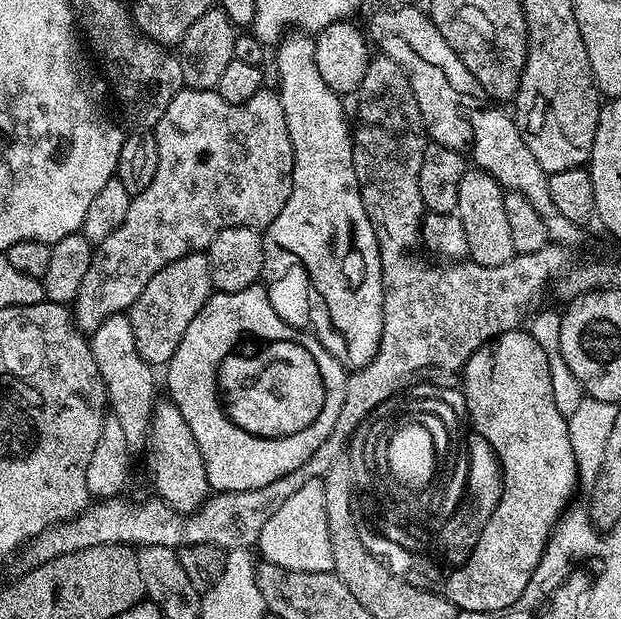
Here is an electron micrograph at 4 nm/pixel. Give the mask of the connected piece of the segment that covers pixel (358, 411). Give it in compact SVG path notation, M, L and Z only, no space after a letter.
M378 54L378 55L375 55L373 57L373 59L371 59L370 65L368 66L368 70L364 74L364 82L362 83L362 86L361 86L361 89L360 89L360 97L361 96L362 96L362 101L360 101L359 104L358 104L358 124L357 124L357 120L356 120L356 123L353 125L353 128L352 128L352 139L353 139L353 142L354 142L354 173L356 174L356 178L358 179L358 193L360 194L360 198L364 202L364 210L368 214L368 218L370 219L370 221L372 222L372 226L374 227L374 233L376 234L376 238L378 239L378 249L380 250L380 266L382 267L382 293L384 294L384 306L382 307L382 337L380 338L380 346L376 350L376 354L372 358L372 362L368 366L364 366L363 368L353 369L353 371L351 371L349 373L349 375L347 375L347 377L346 377L346 389L344 390L344 406L340 406L340 418L336 418L336 426L332 426L332 434L328 434L328 438L324 438L324 442L320 442L320 446L316 446L316 454L312 454L312 458L308 458L308 462L304 462L304 466L300 466L296 470L292 470L292 474L284 474L284 478L280 478L276 482L268 482L268 486L260 486L256 490L240 490L239 492L214 492L213 494L206 497L206 501L204 501L204 503L201 506L199 506L197 512L191 512L191 513L175 512L173 508L168 507L168 505L166 505L164 503L164 501L162 501L160 499L157 499L157 498L151 498L151 500L144 501L143 504L139 506L139 508L137 508L137 506L134 505L134 504L121 504L121 502L120 502L121 499L118 499L118 498L111 498L109 500L104 500L104 501L101 501L101 502L91 502L91 503L87 504L86 509L83 510L80 515L74 517L73 520L67 520L67 521L65 521L65 522L63 522L63 523L61 523L61 524L59 524L55 527L49 528L48 530L44 530L42 533L39 534L39 536L34 537L34 539L31 540L29 544L25 545L24 551L21 553L21 556L23 555L22 560L23 560L24 563L26 563L26 566L33 566L35 564L43 564L44 562L48 562L52 558L60 558L64 554L72 554L73 552L79 552L80 550L88 550L88 546L104 546L105 544L129 544L131 546L141 546L141 545L146 545L146 546L168 546L169 548L172 548L172 549L175 549L175 550L181 550L181 549L187 548L188 546L196 546L197 544L214 544L218 548L225 548L227 550L229 550L231 548L253 549L255 547L255 545L257 545L258 539L260 538L260 530L264 530L264 526L266 525L266 523L268 523L268 518L272 518L272 514L276 514L276 510L280 510L280 506L284 506L284 502L288 502L288 498L292 498L292 494L296 494L296 490L300 490L300 486L304 486L304 482L312 482L313 480L321 480L322 477L325 476L326 471L328 470L328 466L332 466L332 462L336 462L336 458L338 456L343 455L343 453L345 453L347 451L346 443L349 442L350 435L352 435L353 432L356 431L358 427L359 427L358 428L358 431L359 431L359 429L361 429L363 427L364 422L369 421L370 415L373 414L373 412L378 409L378 405L382 404L385 400L390 400L394 396L405 393L405 391L404 391L405 388L410 388L410 387L413 386L413 384L422 384L422 383L425 382L425 380L438 380L438 379L441 378L441 376L450 376L450 375L452 375L453 372L454 372L454 375L458 374L458 373L461 373L461 371L462 371L462 369L465 365L466 359L468 359L468 357L470 357L471 354L473 354L477 350L477 348L487 347L487 345L489 345L491 343L491 341L493 341L495 336L499 336L500 334L504 334L505 332L515 331L515 329L517 329L519 327L519 325L521 325L521 324L518 324L518 323L520 323L522 319L524 319L523 321L525 321L527 319L527 317L529 317L531 315L531 313L533 313L535 311L535 309L537 309L539 307L539 305L541 305L541 304L538 304L538 303L541 302L542 295L544 295L545 292L548 292L548 289L551 287L551 285L553 285L554 281L557 280L559 276L563 275L563 273L565 273L567 271L567 268L568 268L568 263L566 264L567 249L565 247L563 247L563 245L556 244L556 243L553 243L553 242L544 245L544 247L542 247L540 250L536 250L536 254L516 254L514 257L511 258L511 260L509 260L508 262L504 262L504 266L480 266L479 264L475 264L473 262L450 262L450 263L447 263L445 266L438 266L438 267L442 267L442 268L433 268L432 265L425 264L425 262L422 261L421 258L418 257L416 253L414 253L414 247L417 249L419 247L419 244L420 244L420 233L421 233L421 230L422 230L422 218L423 218L423 215L424 215L424 209L423 209L423 206L422 206L422 199L420 198L420 178L418 177L418 175L420 174L420 162L424 162L424 150L426 149L426 145L428 143L428 140L427 140L427 135L426 135L426 129L422 127L422 115L420 114L420 110L416 106L416 98L414 97L414 91L412 90L412 86L408 82L408 78L406 77L406 75L403 74L402 67L400 67L396 62L392 62L392 58L388 58L387 56Z

